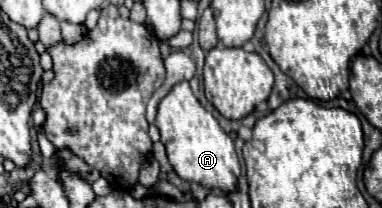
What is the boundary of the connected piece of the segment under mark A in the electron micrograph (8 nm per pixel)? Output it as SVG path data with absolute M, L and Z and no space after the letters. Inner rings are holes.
M186 80L174 84L172 90L160 100L156 128L160 130L160 140L166 146L168 162L182 180L200 182L206 188L218 188L222 192L234 190L240 176L240 162L234 142L220 128L218 120L198 102Z

